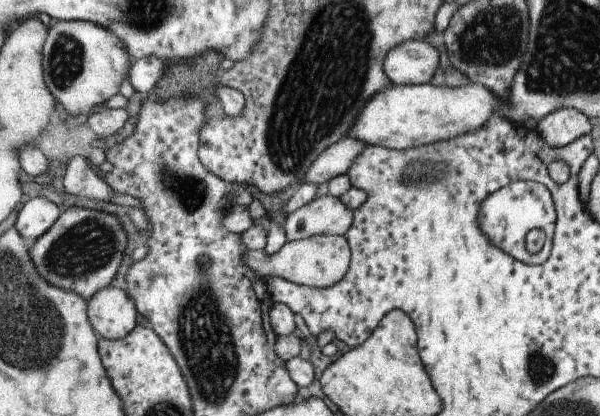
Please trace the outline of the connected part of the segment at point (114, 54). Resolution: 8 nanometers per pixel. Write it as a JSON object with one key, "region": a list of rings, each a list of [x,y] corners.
{"region":[[[58,21],[47,30],[41,50],[43,81],[56,104],[64,108],[70,121],[78,114],[90,114],[102,107],[104,102],[118,94],[120,82],[127,78],[132,64],[128,53],[125,53],[123,42],[103,26],[90,21]]]}

